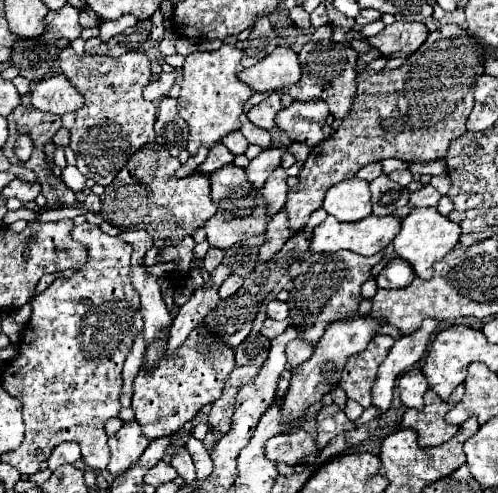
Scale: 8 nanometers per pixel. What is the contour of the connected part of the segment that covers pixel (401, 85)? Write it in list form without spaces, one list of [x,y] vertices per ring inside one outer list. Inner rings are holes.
[[[444,25],[432,31],[424,45],[394,71],[382,69],[374,73],[364,69],[358,73],[358,91],[350,113],[342,119],[338,131],[312,149],[298,175],[298,187],[288,191],[290,229],[306,227],[310,213],[322,207],[324,193],[332,185],[352,179],[368,163],[388,157],[408,163],[442,159],[450,141],[466,131],[466,119],[474,105],[474,85],[482,73],[482,43],[458,25]]]

